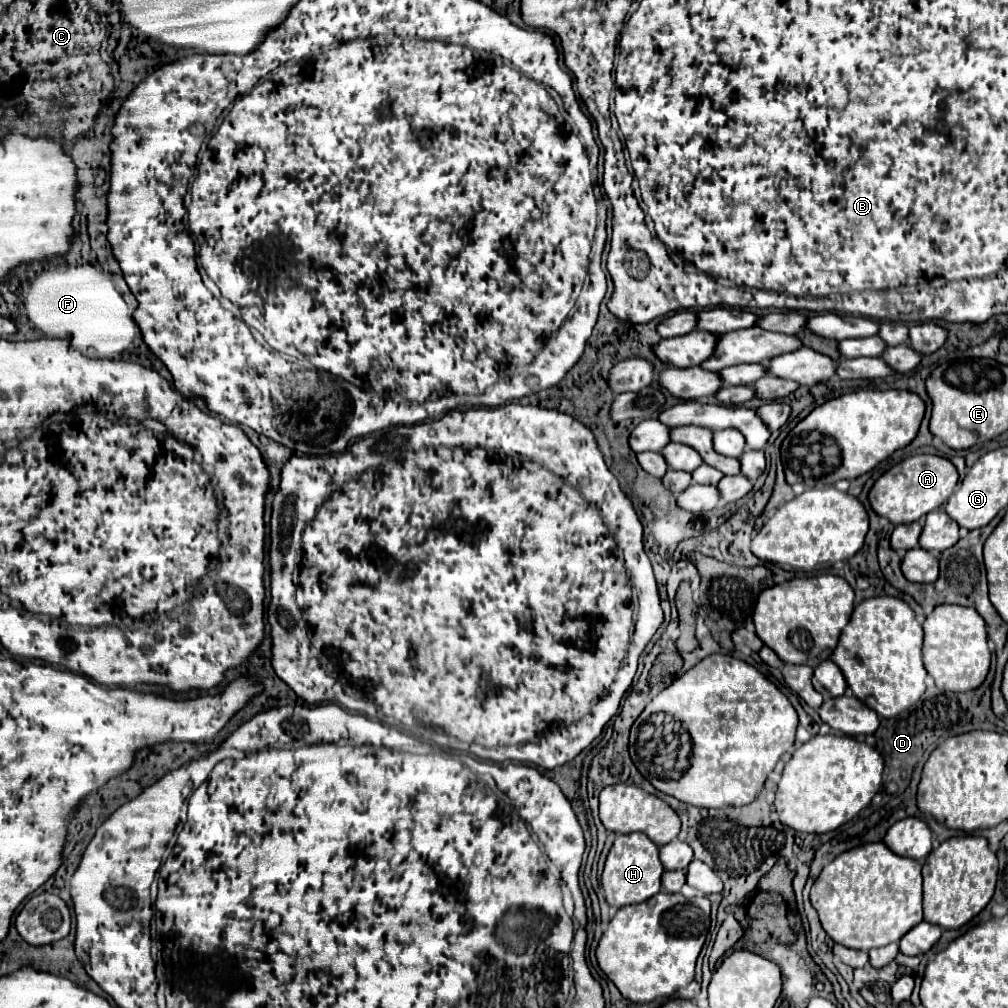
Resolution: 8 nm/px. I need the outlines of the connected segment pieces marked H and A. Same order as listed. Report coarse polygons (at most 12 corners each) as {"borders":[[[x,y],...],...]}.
{"borders":[[[646,834],[614,840],[600,886],[610,906],[660,892],[664,868]],[[910,456],[868,500],[892,524],[940,508],[958,484],[950,460]]]}

